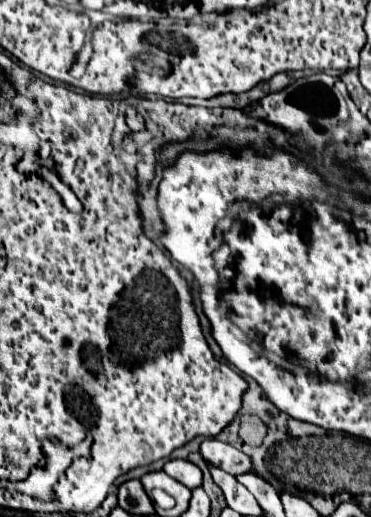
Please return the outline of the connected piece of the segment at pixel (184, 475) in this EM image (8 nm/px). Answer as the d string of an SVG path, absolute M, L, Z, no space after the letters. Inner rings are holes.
M169 460L163 470L165 470L171 478L175 478L177 482L185 484L189 490L199 488L201 482L203 482L201 470L199 470L193 462L187 462L187 460Z

